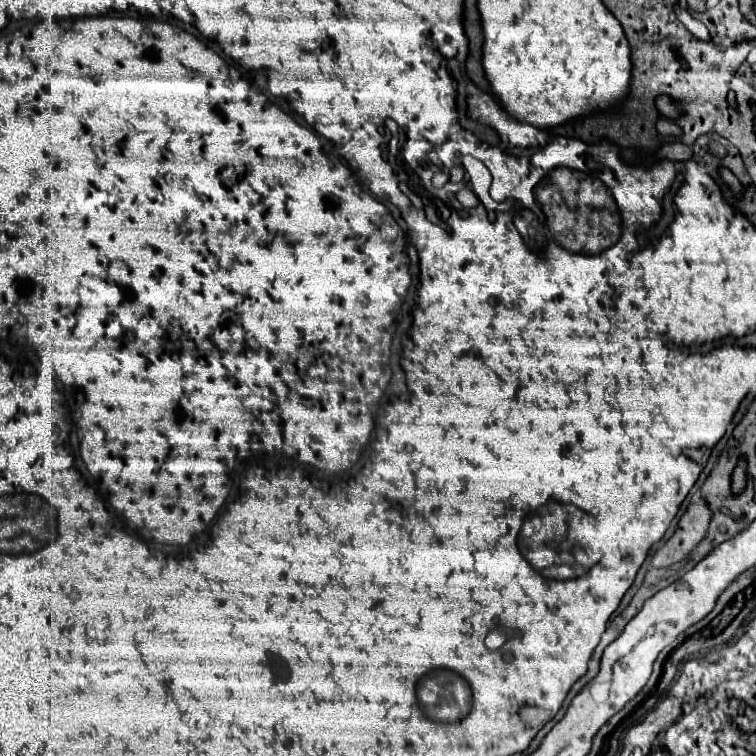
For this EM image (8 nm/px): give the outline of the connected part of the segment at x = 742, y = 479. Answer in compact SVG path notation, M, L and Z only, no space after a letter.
M740 460L738 468L734 470L734 478L732 478L732 488L734 488L734 492L740 492L740 490L744 488L744 484L746 484L746 462Z

